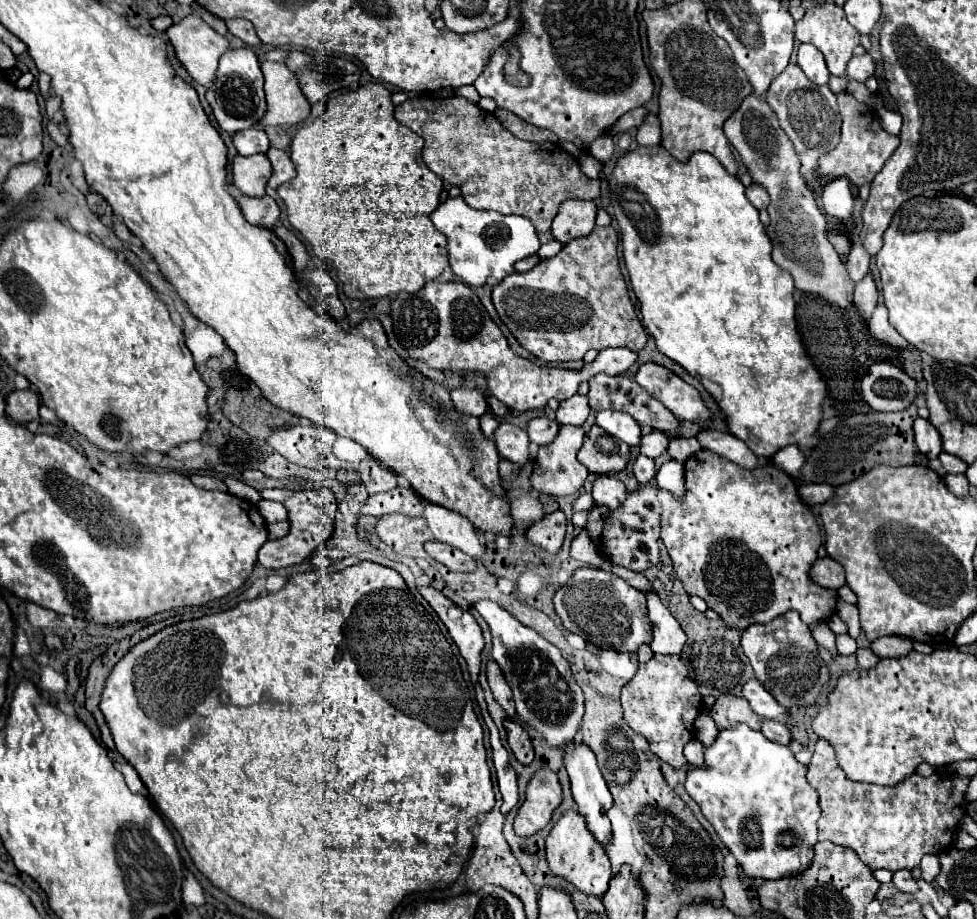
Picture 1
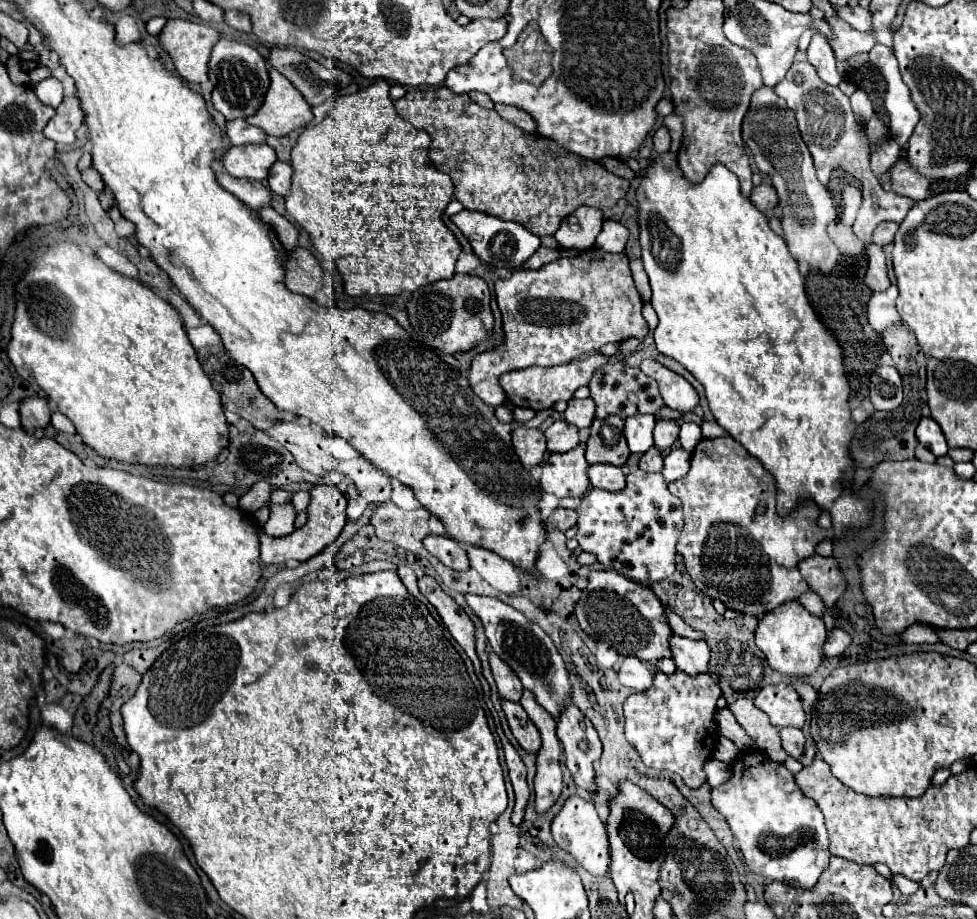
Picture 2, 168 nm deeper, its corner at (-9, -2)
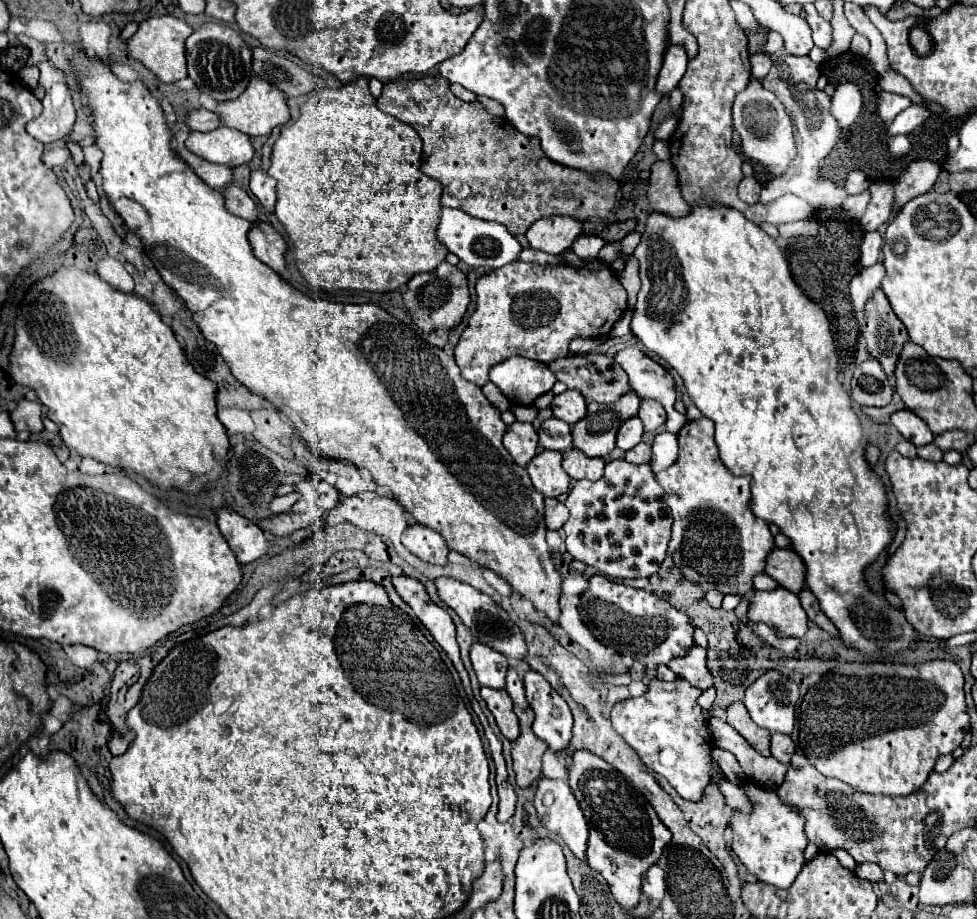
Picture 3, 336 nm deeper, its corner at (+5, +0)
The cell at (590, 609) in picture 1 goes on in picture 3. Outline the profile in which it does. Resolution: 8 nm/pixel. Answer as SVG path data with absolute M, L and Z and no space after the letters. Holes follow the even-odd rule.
M594 575L590 579L590 587L582 595L578 611L598 641L614 647L620 655L638 659L644 665L668 663L674 657L686 655L694 647L692 633L696 625L686 613L674 609L656 593L614 583L604 575Z

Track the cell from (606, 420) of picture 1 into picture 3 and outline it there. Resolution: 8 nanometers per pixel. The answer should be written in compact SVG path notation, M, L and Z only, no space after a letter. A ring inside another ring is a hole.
M632 417L632 419L628 419L628 421L620 427L616 445L618 445L620 449L628 451L628 449L636 447L640 441L642 441L642 421L640 421L640 417Z

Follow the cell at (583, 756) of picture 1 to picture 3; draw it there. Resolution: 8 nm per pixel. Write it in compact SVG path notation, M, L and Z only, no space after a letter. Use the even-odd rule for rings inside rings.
M534 669L524 675L524 689L526 699L536 713L534 733L544 739L554 751L568 747L572 735L572 713L566 701Z

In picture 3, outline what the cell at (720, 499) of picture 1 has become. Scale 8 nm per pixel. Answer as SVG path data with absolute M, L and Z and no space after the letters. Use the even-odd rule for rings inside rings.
M700 417L696 421L686 423L678 433L680 453L672 467L662 473L656 473L658 483L668 493L668 505L674 515L670 551L674 557L676 567L688 581L698 583L702 589L718 589L724 595L740 593L746 595L752 589L752 577L764 571L766 555L774 549L772 533L766 521L758 519L750 511L750 477L736 477L732 475L726 465L718 457L718 449L714 443L714 423L708 417Z

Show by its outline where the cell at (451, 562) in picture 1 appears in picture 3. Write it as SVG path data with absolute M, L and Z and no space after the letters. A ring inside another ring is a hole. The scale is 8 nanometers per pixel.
M420 523L408 525L406 531L402 533L402 545L426 563L446 565L446 555L448 555L446 541L426 525Z

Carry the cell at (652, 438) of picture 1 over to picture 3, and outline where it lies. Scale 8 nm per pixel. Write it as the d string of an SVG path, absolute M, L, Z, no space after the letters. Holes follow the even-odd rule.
M642 399L640 403L640 411L638 417L644 423L644 431L656 431L660 425L666 423L666 411L662 409L662 405L658 405L658 401L646 401Z

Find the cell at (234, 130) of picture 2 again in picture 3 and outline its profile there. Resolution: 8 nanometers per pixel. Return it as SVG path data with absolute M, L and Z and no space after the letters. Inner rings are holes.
M194 109L194 111L188 111L186 125L196 131L212 131L220 125L220 119L216 113L212 113L208 109Z

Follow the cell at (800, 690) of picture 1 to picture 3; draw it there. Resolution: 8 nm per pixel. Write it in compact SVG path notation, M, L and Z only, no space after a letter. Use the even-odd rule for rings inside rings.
M784 587L756 591L748 607L748 617L750 621L766 623L778 637L802 637L808 629L808 617L798 595Z

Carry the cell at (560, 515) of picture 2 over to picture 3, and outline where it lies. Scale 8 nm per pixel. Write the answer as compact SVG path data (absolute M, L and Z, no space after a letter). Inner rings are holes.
M546 499L546 525L548 529L560 529L568 519L568 509L558 499Z

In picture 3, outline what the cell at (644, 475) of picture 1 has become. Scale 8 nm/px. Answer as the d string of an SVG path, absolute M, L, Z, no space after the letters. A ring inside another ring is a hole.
M638 443L634 449L630 449L630 451L626 451L626 457L624 457L626 461L630 461L630 463L650 463L650 459L652 459L652 449L650 449L650 445L648 443Z

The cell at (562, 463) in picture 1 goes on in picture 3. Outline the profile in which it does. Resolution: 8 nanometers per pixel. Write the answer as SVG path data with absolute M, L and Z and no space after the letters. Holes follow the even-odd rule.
M542 451L528 463L528 473L534 487L544 497L558 497L566 493L570 487L570 477L562 469L562 453L558 451Z

